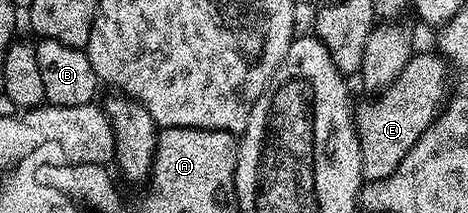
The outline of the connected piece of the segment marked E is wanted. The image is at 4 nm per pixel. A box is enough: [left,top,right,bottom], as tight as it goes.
[355,53,450,182]

